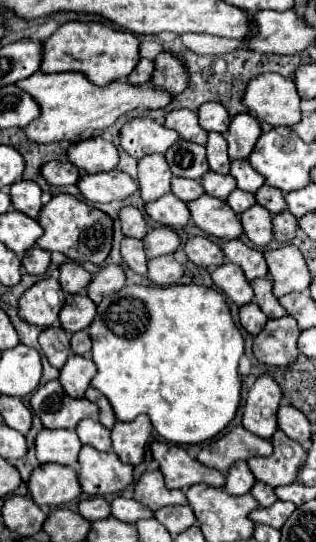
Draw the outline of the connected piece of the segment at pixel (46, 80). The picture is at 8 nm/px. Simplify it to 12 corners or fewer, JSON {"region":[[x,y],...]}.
{"region":[[83,73],[17,81],[41,107],[31,141],[71,141],[133,109],[163,109],[171,93]]}

